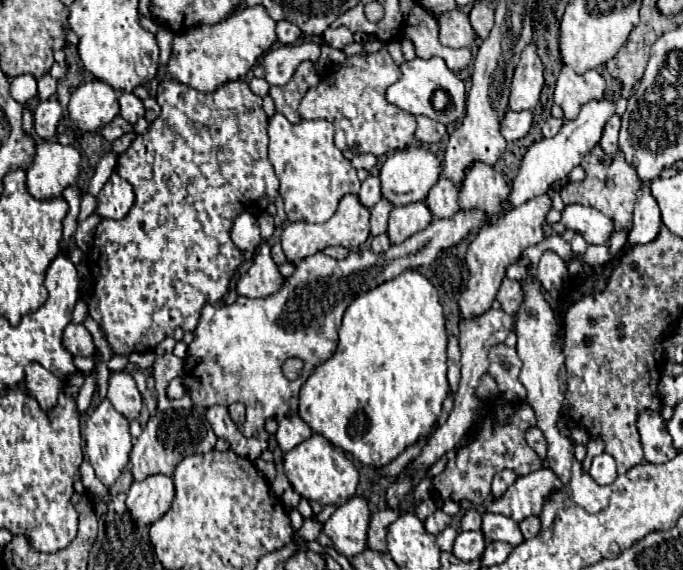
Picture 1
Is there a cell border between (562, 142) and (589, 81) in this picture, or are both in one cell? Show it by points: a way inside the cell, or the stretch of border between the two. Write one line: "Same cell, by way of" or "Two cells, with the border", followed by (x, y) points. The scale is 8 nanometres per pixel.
Two cells, with the border (565, 120), (575, 120), (578, 117), (580, 110), (584, 107), (584, 104), (592, 102), (592, 100), (603, 100), (605, 97)

